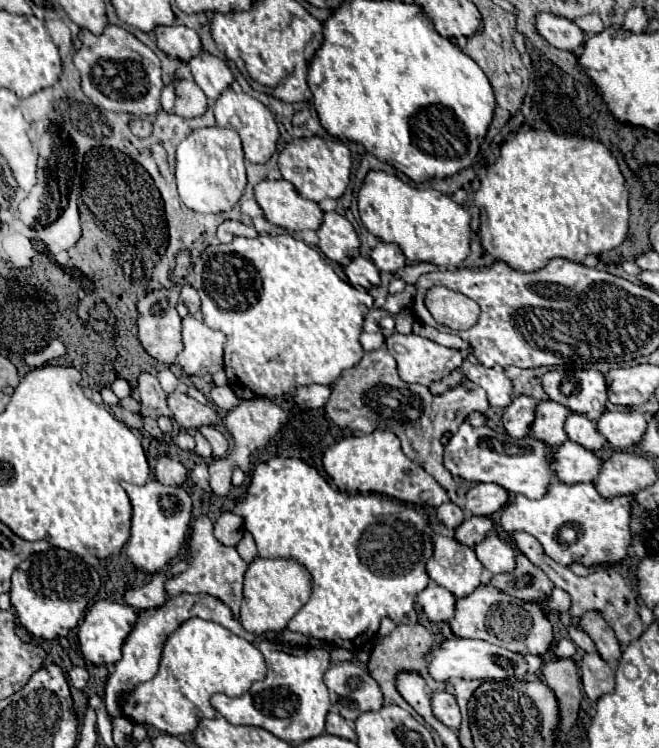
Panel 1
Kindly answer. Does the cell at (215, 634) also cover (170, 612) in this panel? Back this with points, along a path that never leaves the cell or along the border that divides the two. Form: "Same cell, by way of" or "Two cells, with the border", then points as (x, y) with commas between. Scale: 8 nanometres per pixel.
Two cells, with the border (171, 635), (185, 621), (193, 617), (215, 621), (215, 623), (230, 629), (235, 635)

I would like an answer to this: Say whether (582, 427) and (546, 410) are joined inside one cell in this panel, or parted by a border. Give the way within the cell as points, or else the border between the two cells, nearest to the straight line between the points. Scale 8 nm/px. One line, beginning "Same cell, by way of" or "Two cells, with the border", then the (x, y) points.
Two cells, with the border (569, 440), (569, 436), (567, 435), (564, 426), (567, 417), (572, 412)

